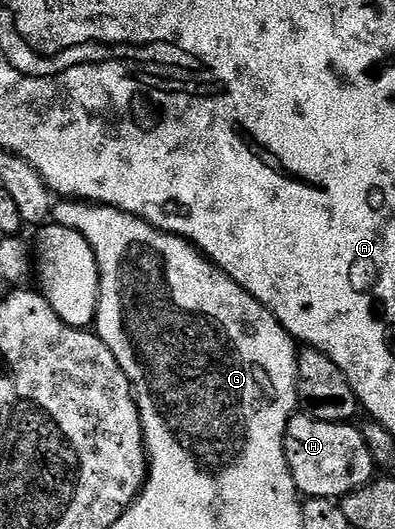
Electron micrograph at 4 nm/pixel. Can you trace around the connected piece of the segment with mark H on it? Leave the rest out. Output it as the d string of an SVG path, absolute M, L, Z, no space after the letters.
M296 415L289 419L283 446L293 483L304 498L345 498L370 485L377 473L362 428L351 423L325 423L310 415Z

